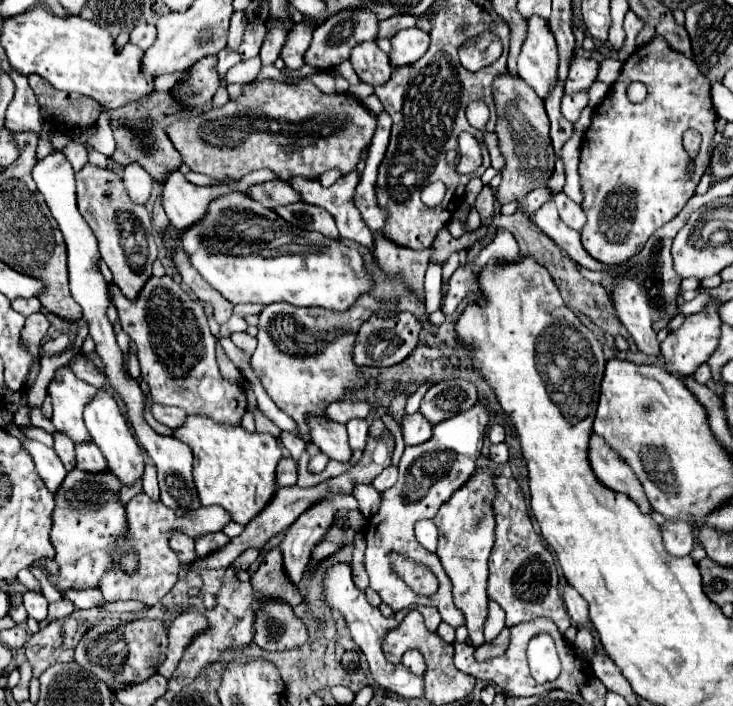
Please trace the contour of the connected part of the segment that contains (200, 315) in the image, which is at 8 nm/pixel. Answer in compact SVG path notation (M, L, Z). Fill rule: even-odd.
M153 276L135 304L123 300L115 284L111 284L111 292L123 332L127 332L137 344L141 378L147 382L153 402L163 406L179 406L187 414L207 416L217 424L239 426L247 410L245 390L221 376L215 354L217 342L209 332L201 304L191 302L187 292L183 292L181 286L169 276Z

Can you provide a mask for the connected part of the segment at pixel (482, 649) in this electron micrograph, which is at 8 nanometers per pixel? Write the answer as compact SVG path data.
M503 628L501 634L493 640L493 642L485 642L481 644L479 648L475 648L475 660L489 660L489 658L495 658L495 656L501 656L505 650L507 650L507 644L509 644L509 628Z

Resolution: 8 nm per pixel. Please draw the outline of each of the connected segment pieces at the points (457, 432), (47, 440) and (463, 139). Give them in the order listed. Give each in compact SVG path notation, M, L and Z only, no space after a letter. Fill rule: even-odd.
M477 402L467 412L461 412L457 416L451 416L439 424L433 426L431 440L419 444L419 446L407 446L401 462L397 466L399 480L393 488L383 492L383 502L377 514L369 518L369 524L365 528L365 540L367 540L367 552L365 552L365 568L371 578L371 588L381 596L381 600L393 608L393 612L399 612L409 606L425 604L435 606L443 618L445 624L459 628L465 626L465 616L459 608L455 608L451 598L451 580L443 572L443 566L439 564L439 558L435 552L425 550L413 534L413 526L421 518L433 518L441 504L445 504L453 492L457 492L477 470L477 458L483 448L485 432L489 424L489 408L483 402ZM389 552L397 552L417 564L427 566L439 580L439 590L431 596L419 596L415 594L403 578L393 570Z
M34 426L27 428L20 428L20 431L29 439L42 442L43 444L53 447L53 436L41 428Z
M459 134L459 150L463 150L463 158L457 164L459 174L471 174L481 166L481 146L471 134Z

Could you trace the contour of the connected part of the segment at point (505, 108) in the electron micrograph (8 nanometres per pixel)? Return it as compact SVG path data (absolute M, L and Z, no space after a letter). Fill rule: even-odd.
M509 72L507 76L499 76L495 82L495 106L499 112L499 124L495 134L499 136L499 146L505 156L507 166L501 170L501 184L497 188L495 200L499 206L525 198L531 190L539 186L547 186L547 180L555 168L555 150L549 138L549 118L543 108L543 100L523 84L521 78L513 78Z

